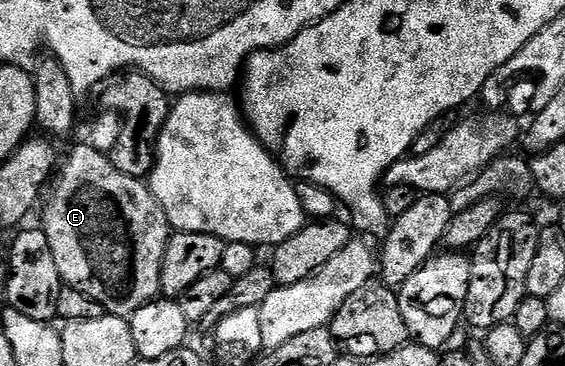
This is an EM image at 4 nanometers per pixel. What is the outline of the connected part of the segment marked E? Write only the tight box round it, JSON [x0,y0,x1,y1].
[42,145,174,319]

